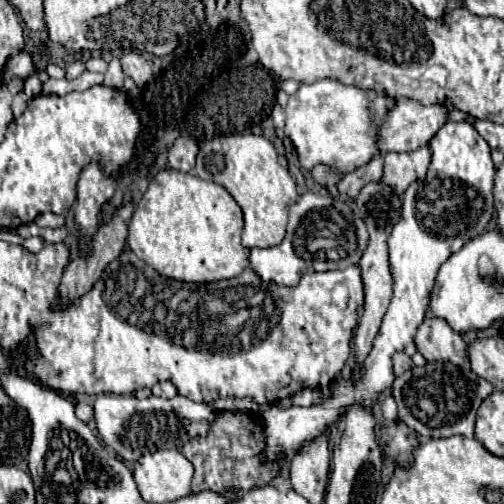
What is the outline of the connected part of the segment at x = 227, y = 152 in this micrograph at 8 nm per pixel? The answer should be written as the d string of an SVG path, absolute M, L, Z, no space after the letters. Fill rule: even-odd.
M246 130L243 133L220 135L206 141L200 147L196 159L196 175L204 181L214 181L222 185L242 207L244 213L244 233L242 245L252 247L274 247L284 239L288 209L298 199L296 183L288 169L278 163L274 145L263 136Z

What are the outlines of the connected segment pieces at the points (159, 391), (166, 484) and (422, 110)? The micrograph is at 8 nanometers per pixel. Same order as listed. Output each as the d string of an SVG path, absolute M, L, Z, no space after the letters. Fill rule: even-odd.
M169 381L157 383L152 387L152 394L164 399L170 399L178 394L176 387Z
M154 451L140 457L132 473L144 501L168 503L190 493L194 467L180 451Z
M400 99L386 115L384 125L380 127L380 139L378 139L378 149L380 153L388 153L388 151L414 151L422 145L428 145L432 141L432 137L438 133L438 129L444 127L444 123L448 121L448 113L452 111L452 107L448 107L446 103L436 103L436 105L420 105L418 101L412 99Z

